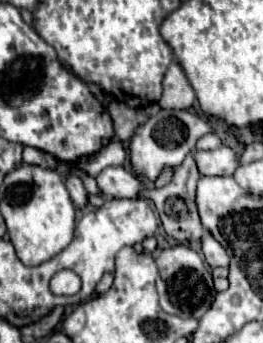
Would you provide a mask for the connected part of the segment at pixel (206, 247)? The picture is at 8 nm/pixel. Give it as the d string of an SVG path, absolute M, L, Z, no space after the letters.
M211 234L203 236L203 254L205 254L205 260L211 268L229 266L229 256L227 256L225 248Z

